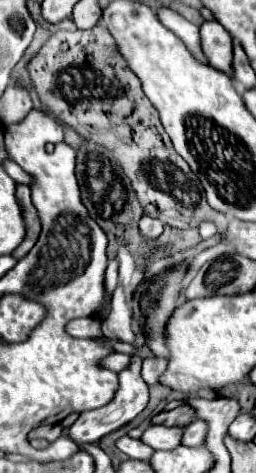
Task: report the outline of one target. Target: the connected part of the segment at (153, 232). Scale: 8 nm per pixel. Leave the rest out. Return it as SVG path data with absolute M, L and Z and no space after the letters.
M142 217L140 223L138 223L138 229L140 229L140 235L148 241L156 241L162 233L162 221L158 219L152 219L152 217Z

